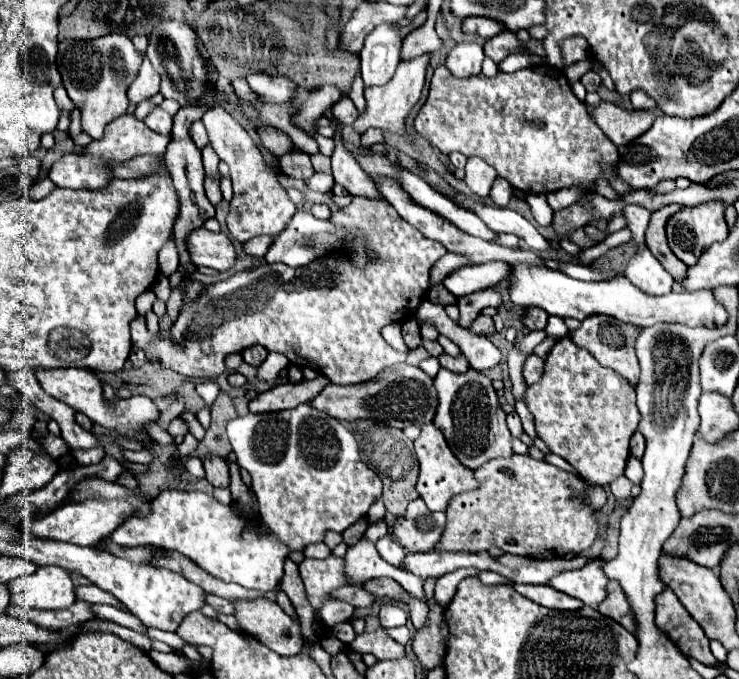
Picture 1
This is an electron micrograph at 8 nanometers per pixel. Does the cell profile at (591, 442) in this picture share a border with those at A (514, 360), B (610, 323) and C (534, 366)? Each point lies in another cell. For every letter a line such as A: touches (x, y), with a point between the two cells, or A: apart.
A: touches (525, 393)
B: touches (600, 363)
C: touches (542, 374)

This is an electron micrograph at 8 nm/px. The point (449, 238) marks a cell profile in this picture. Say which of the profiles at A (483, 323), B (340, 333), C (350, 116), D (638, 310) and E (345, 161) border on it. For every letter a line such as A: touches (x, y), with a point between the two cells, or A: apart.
A: apart
B: touches (414, 226)
C: apart
D: touches (527, 262)
E: touches (379, 190)

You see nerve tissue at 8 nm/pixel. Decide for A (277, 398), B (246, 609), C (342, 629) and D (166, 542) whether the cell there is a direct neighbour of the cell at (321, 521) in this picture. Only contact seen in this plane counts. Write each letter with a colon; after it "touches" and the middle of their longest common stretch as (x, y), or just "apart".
A: touches (276, 410)
B: apart
C: apart
D: touches (273, 534)

